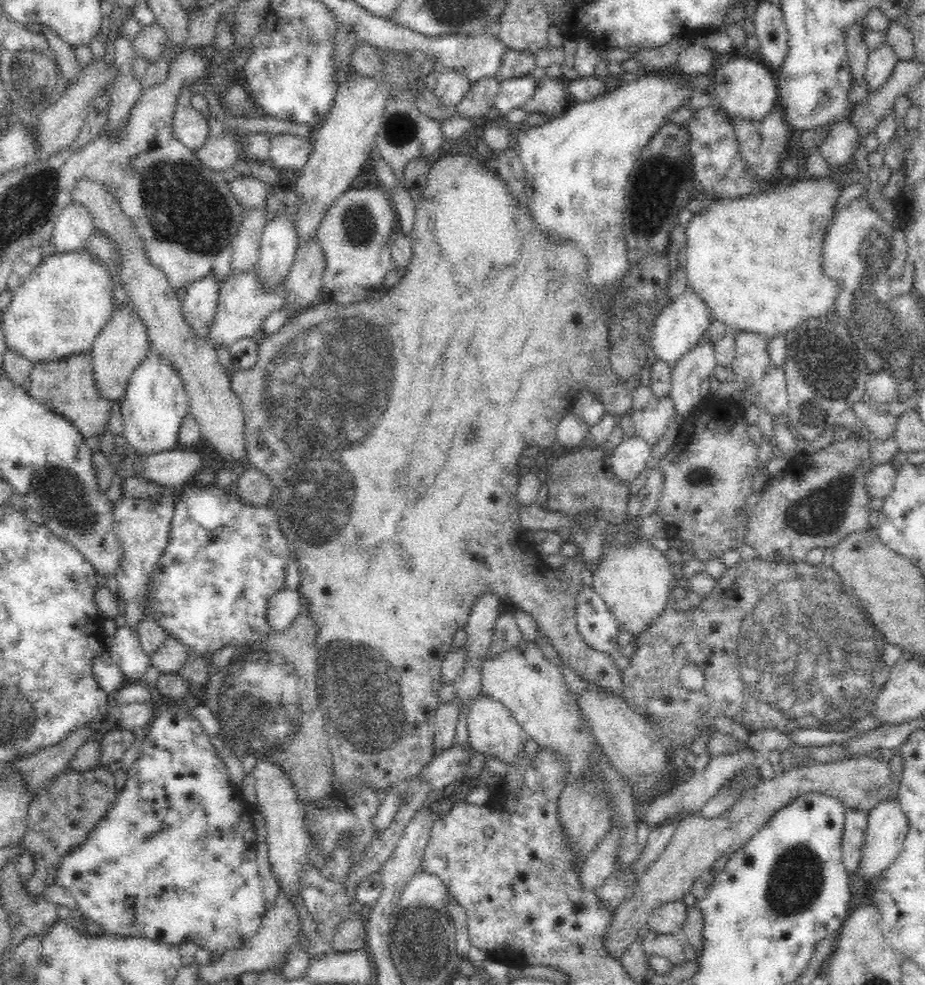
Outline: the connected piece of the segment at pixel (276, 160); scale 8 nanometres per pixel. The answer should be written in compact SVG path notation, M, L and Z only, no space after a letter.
M274 134L270 138L268 162L278 170L302 170L310 152L310 138L294 134Z

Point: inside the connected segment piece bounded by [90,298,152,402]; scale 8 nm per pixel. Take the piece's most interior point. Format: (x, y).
(123, 344)

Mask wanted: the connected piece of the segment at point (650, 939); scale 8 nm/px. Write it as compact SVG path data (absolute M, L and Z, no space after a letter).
M648 932L642 940L640 940L640 948L644 950L646 958L650 956L666 956L674 966L680 966L686 960L684 950L682 950L682 942L676 940L674 934L654 934Z

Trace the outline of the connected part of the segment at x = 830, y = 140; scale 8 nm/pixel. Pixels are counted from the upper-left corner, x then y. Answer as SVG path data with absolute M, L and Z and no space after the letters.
M850 120L838 122L828 130L828 136L820 146L820 154L828 160L830 168L836 168L840 164L846 164L852 158L858 140L860 136L856 128L850 124Z

